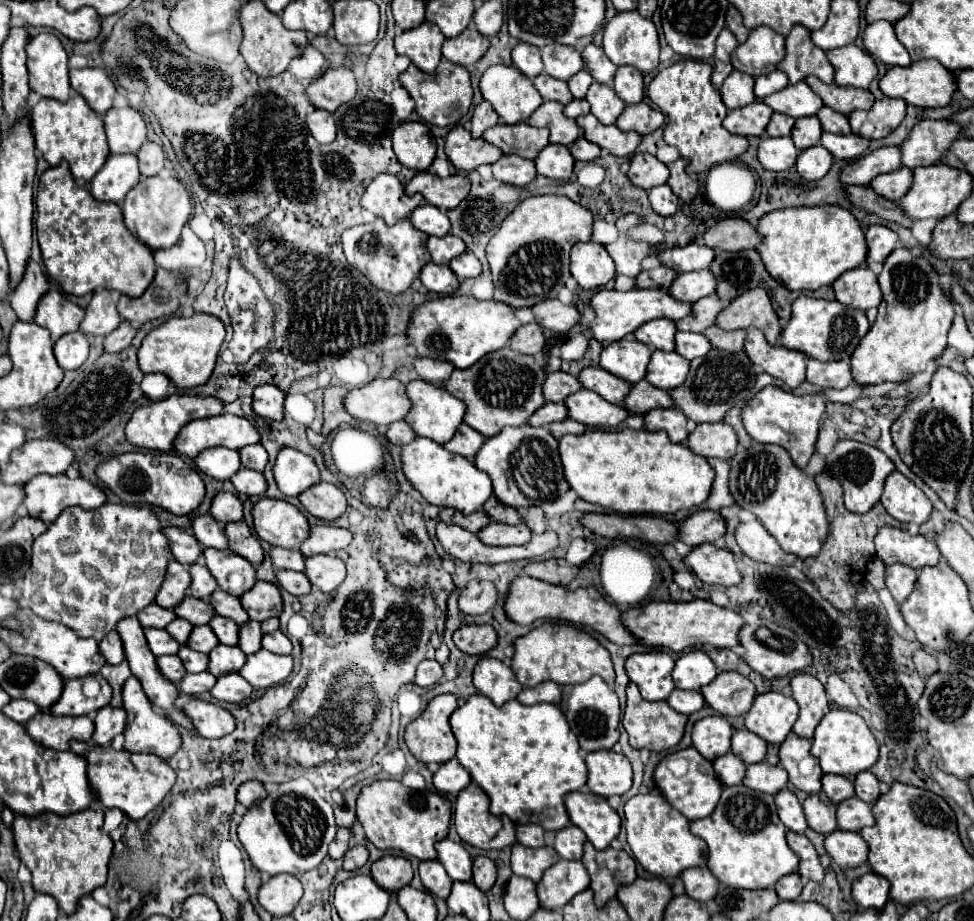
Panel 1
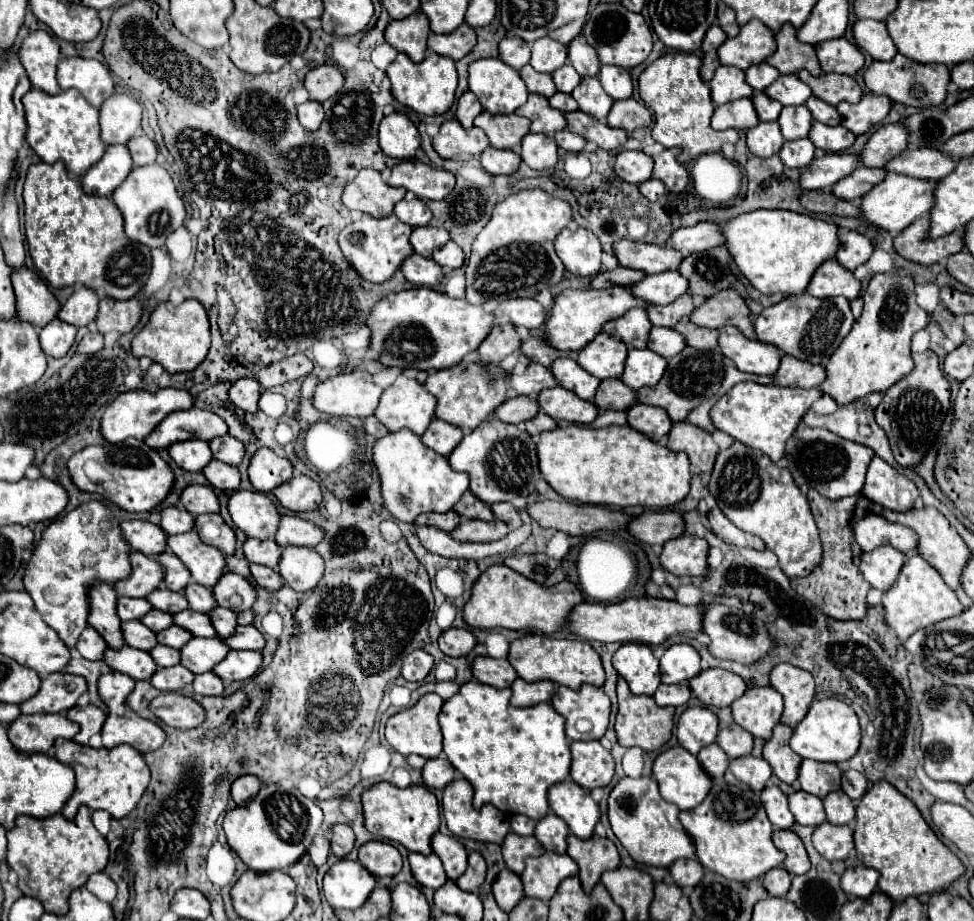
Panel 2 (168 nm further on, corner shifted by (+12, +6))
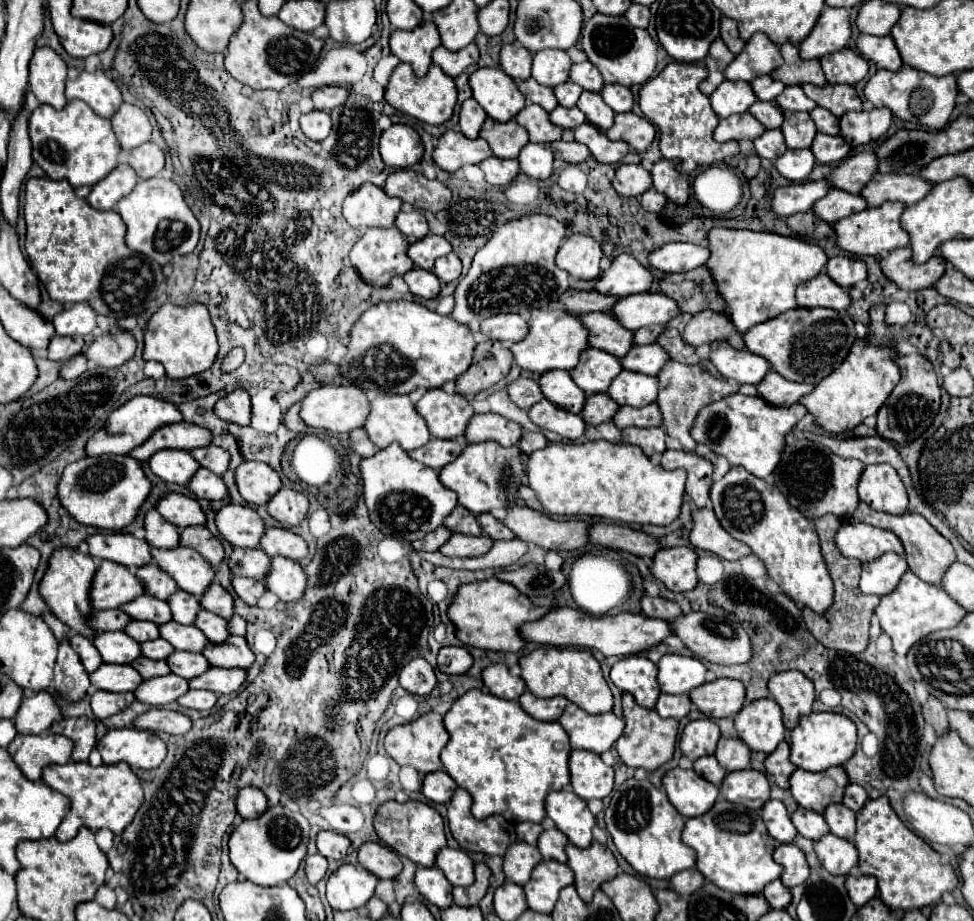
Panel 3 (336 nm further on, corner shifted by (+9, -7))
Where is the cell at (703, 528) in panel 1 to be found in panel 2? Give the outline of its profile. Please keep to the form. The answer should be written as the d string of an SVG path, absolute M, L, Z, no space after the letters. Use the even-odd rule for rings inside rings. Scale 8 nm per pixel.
M681 510L645 512L629 522L629 532L651 546L663 546L667 540L685 534L685 518Z

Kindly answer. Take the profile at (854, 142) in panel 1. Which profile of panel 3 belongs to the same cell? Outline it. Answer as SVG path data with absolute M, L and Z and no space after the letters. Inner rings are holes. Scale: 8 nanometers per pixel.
M816 133L814 143L812 143L810 149L812 149L816 161L820 161L820 163L838 163L844 157L848 157L852 147L840 135L830 137L830 135L824 135L824 133Z

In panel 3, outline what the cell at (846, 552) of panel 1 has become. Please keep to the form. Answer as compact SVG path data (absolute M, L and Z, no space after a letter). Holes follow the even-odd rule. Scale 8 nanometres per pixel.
M824 515L814 519L814 529L820 537L820 549L828 567L828 573L834 581L834 603L832 607L826 611L826 615L816 615L810 609L804 609L804 623L806 629L814 635L814 639L818 643L822 643L828 649L836 649L836 651L848 651L848 653L862 653L868 647L868 627L870 627L870 619L874 615L874 609L878 605L878 597L874 595L864 595L858 587L858 579L860 579L860 571L862 571L862 563L858 559L848 559L838 555L838 547L834 543L834 535L838 531L838 527L842 525L842 521L834 515Z

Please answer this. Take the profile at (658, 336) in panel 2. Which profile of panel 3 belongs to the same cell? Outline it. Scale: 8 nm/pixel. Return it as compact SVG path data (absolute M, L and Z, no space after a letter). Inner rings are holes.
M642 345L642 347L632 347L630 353L626 353L626 357L620 359L622 367L634 373L646 373L646 375L658 375L658 371L664 367L664 363L668 361L668 353L656 345Z

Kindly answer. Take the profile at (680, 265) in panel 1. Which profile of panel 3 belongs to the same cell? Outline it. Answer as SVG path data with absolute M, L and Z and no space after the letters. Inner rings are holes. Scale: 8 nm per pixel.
M618 255L612 261L612 267L602 273L596 281L594 291L602 295L626 297L634 293L644 293L652 285L652 275L646 267L642 267L632 255Z

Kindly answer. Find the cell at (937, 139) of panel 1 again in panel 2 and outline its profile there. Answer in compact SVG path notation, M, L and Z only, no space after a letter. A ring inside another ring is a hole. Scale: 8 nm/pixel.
M903 122L881 126L865 144L861 152L861 162L865 166L883 168L891 158L909 148L909 130Z

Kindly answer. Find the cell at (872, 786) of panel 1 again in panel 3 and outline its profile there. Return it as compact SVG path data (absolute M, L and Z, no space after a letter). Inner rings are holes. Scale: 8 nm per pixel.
M850 783L850 785L846 787L844 805L846 805L848 809L852 809L854 813L858 813L858 811L864 807L864 803L866 803L866 801L868 801L868 795L866 795L866 791L864 791L860 785Z

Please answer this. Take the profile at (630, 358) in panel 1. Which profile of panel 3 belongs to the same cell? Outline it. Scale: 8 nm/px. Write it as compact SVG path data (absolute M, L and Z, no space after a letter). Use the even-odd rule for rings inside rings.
M588 347L582 351L578 365L570 371L574 383L586 391L586 387L598 387L594 391L586 391L586 395L598 393L598 391L606 391L610 387L610 381L622 371L620 361L606 353L606 351L598 351L594 347Z

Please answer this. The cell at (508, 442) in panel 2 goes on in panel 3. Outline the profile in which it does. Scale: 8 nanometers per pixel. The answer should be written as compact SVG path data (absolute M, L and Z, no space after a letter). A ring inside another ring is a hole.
M494 441L468 445L452 463L440 471L440 481L446 489L452 489L458 495L458 503L470 513L480 515L494 507L508 507L516 503L516 491L524 477L524 463L520 461L520 449L500 447Z

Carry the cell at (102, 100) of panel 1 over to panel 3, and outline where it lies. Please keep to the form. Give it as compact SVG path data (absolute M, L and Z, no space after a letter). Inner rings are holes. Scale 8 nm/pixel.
M82 71L76 79L66 81L66 97L68 101L86 101L100 117L106 119L110 119L122 103L122 93L118 85L110 77L106 77L104 71Z

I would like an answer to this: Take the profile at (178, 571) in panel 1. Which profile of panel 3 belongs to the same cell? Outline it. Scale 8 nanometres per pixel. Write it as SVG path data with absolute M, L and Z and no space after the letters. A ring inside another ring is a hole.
M100 561L94 575L94 587L90 589L90 603L94 603L94 609L116 609L142 593L142 583L128 567L112 561Z

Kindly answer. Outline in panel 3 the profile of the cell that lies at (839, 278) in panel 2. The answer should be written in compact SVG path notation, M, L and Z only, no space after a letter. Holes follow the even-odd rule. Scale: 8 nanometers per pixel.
M822 271L814 279L798 285L796 303L798 307L808 307L808 309L830 307L830 309L842 311L850 305L850 297L842 287L834 285L834 281Z

